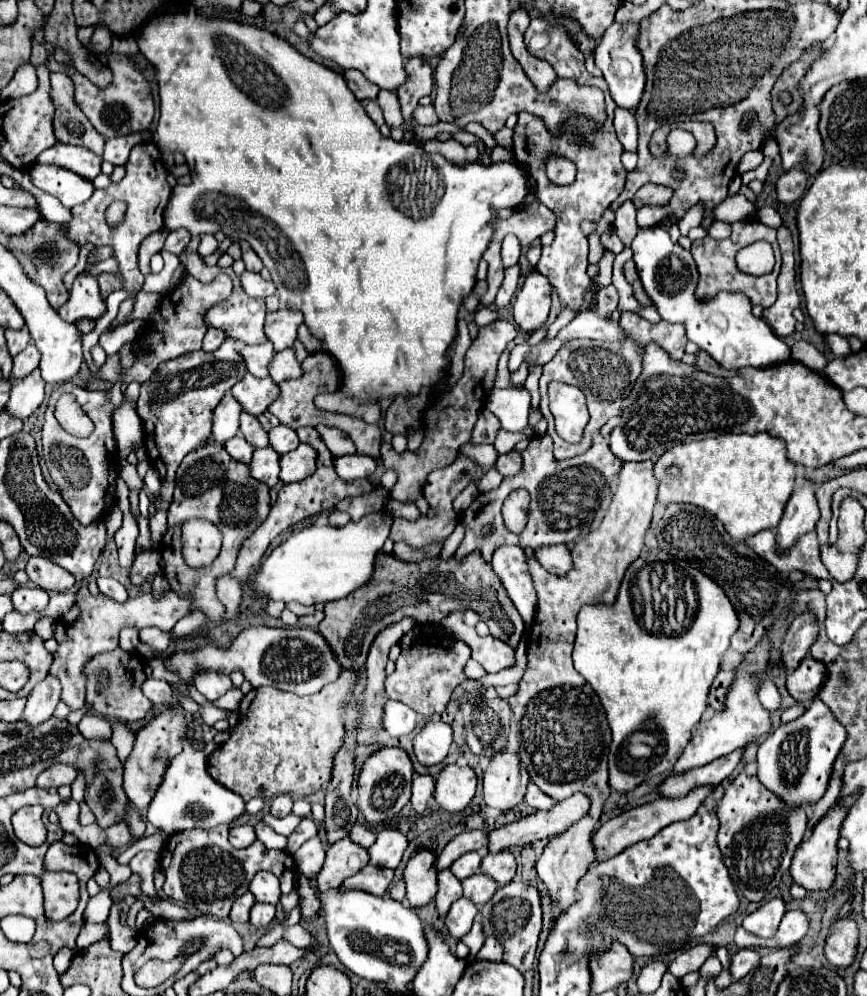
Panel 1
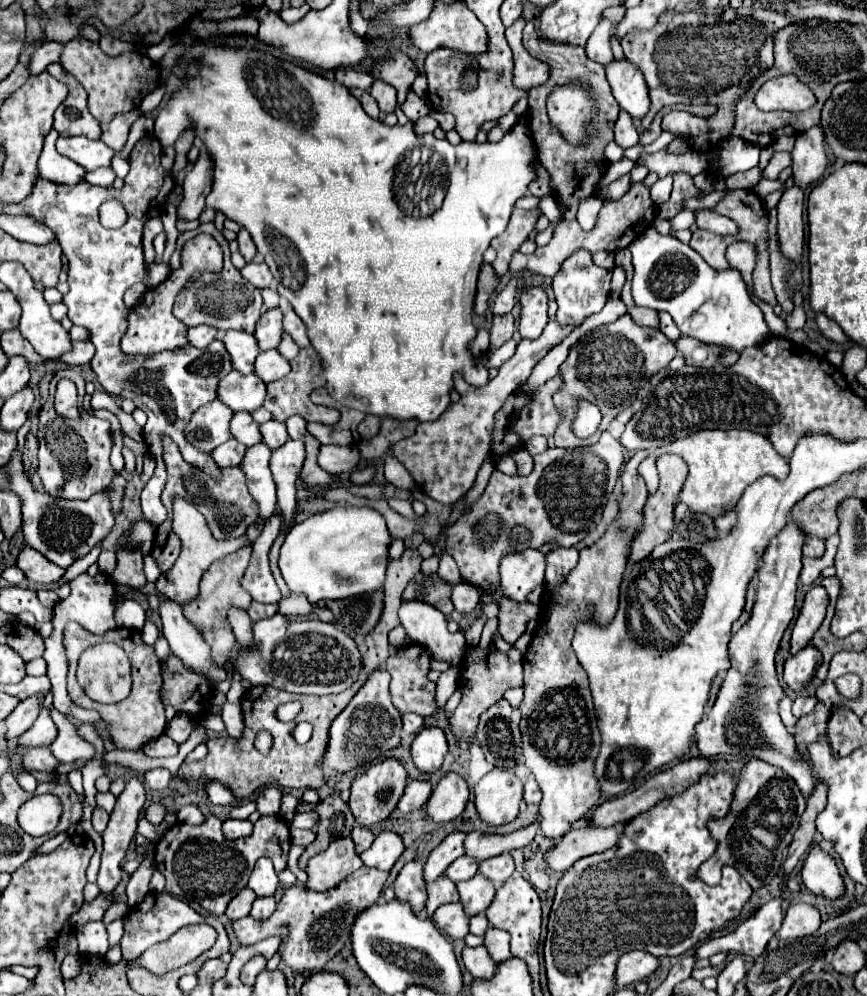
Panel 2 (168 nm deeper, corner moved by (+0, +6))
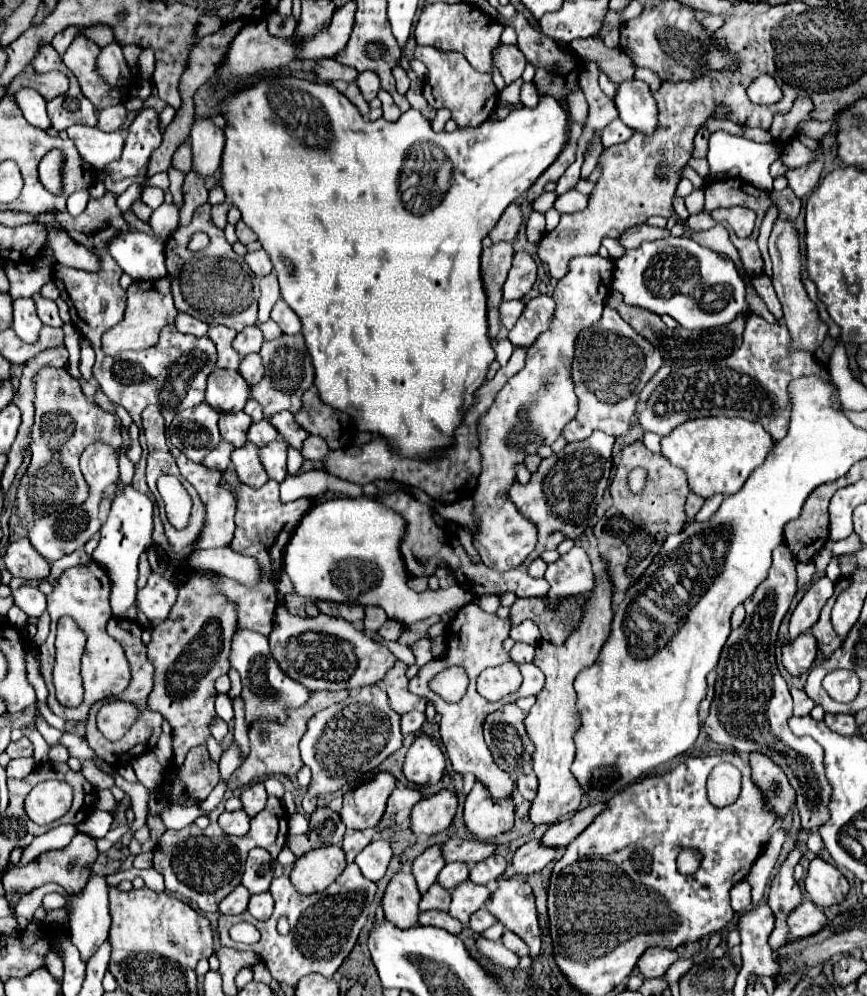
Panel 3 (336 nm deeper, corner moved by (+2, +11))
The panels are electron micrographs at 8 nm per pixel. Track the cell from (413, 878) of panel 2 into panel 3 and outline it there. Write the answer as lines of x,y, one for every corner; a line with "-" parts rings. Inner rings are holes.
407,871
395,873
383,895
385,917
403,929
417,925
419,899
421,899
421,893
417,889
415,877

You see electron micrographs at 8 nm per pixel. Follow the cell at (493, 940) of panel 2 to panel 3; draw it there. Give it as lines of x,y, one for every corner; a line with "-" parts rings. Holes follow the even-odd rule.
505,931
501,939
503,939
503,945
505,945
507,949
511,949
511,951
515,951
515,953
517,953
519,957
523,957
523,955
527,955
527,951
529,951
529,949
527,949
527,947
525,947
525,943
523,943
523,941
521,941
521,939
517,937
517,935
513,935
511,931

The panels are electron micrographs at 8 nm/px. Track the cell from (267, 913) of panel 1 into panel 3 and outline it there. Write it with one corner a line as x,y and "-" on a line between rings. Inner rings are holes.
267,891
267,893
259,893
259,895
251,895
249,899
249,913
255,917
255,919
269,919
269,915
273,913
273,895

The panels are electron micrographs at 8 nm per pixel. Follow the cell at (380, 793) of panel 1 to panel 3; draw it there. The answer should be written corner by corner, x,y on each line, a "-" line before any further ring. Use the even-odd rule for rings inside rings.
381,771
371,781
359,785
343,795
343,809
339,811
347,829
371,829
385,813
387,799
393,793
397,779

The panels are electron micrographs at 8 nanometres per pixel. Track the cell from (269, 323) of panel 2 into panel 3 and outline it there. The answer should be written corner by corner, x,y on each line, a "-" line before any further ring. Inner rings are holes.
255,323
253,327
245,327
243,331
237,333
235,341
233,341
233,347
235,351
239,351
239,355
249,355
249,353
257,353
263,345
263,333
259,329
259,323

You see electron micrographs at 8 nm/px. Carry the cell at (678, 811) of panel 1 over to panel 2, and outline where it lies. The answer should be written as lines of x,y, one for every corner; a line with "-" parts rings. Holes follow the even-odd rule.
623,824
611,828
591,828
591,826
573,828
549,852
543,854
543,860
549,864
553,872
565,872
579,858
611,848
621,834

